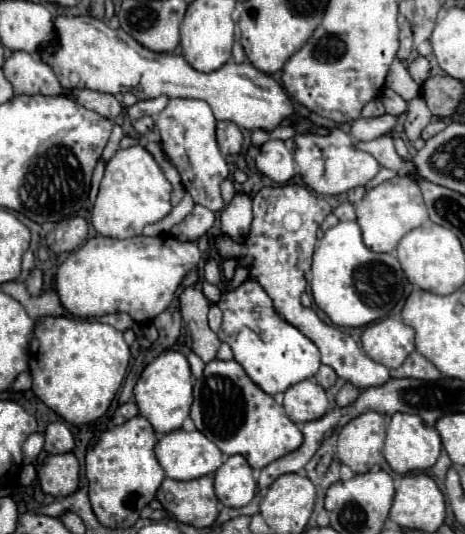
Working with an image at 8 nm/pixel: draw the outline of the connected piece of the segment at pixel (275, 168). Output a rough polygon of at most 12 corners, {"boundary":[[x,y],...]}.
{"boundary":[[283,141],[261,145],[257,169],[283,185],[295,175],[293,153]]}

